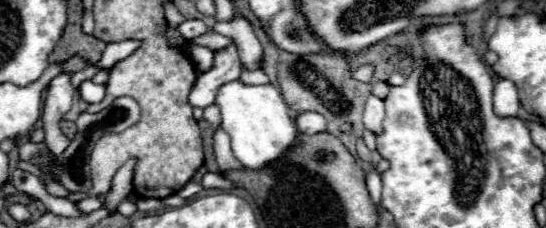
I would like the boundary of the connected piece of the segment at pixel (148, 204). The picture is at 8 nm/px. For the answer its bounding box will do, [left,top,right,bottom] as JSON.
[137,198,165,212]

